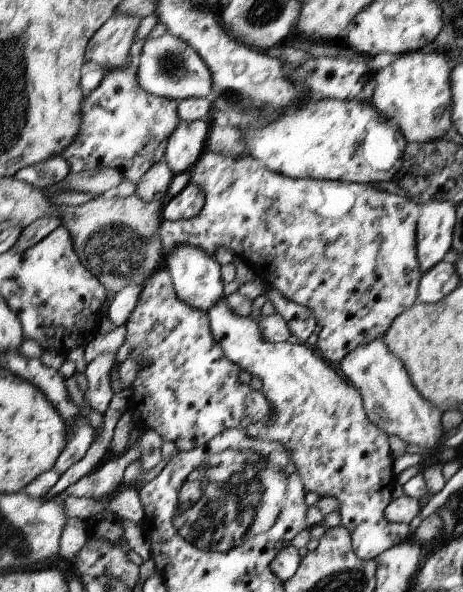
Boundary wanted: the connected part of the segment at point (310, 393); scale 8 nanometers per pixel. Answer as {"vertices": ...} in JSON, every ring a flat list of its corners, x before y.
{"vertices":[[223,296,207,313,217,348,230,362,242,367,248,378,258,376,262,380,261,391,273,406,273,420,250,426,252,432,246,435,253,439,280,443,291,453,306,492,316,492,320,497,337,500,341,525,350,530,353,549,362,560,375,559,402,540,408,540,406,538,410,532,408,525,390,523,385,517,386,506,392,502,392,494,380,492,388,488,394,478,388,433,384,434,381,427,377,427,368,414,364,414,365,408,362,408,363,398,360,398,360,392,356,392,351,384,346,384,328,361,324,362,320,356,314,356,314,350,310,350,304,343,291,344,284,341,266,344,261,335,260,322,256,324,256,320,252,322,248,317,242,318,234,314,227,307,226,299,226,296]]}

